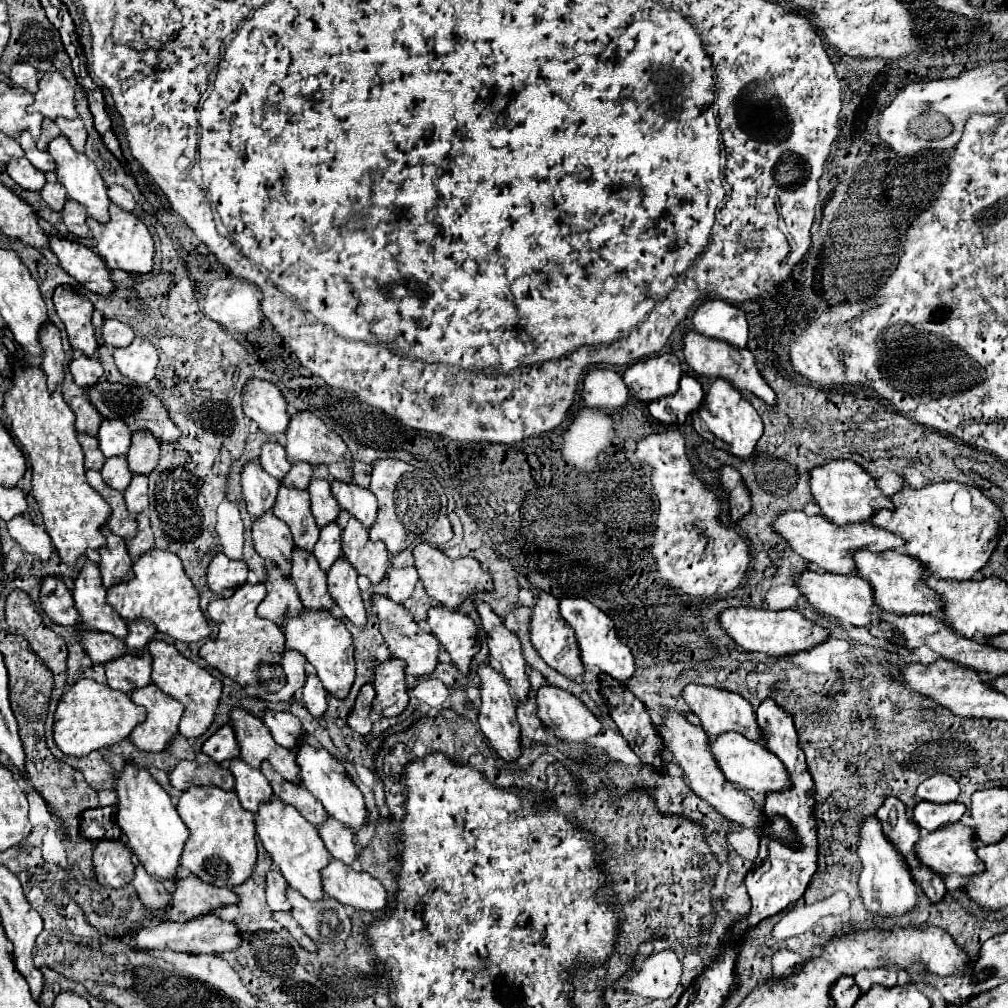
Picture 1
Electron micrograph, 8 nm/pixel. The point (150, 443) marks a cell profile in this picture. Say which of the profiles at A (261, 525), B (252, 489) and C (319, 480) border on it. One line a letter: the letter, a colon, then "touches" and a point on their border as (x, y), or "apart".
A: apart
B: apart
C: apart

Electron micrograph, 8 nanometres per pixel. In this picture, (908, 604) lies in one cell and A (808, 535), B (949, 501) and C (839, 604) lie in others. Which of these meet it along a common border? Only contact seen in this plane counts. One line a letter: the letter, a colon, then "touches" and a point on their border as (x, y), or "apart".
A: touches (870, 550)
B: touches (917, 559)
C: touches (871, 590)

